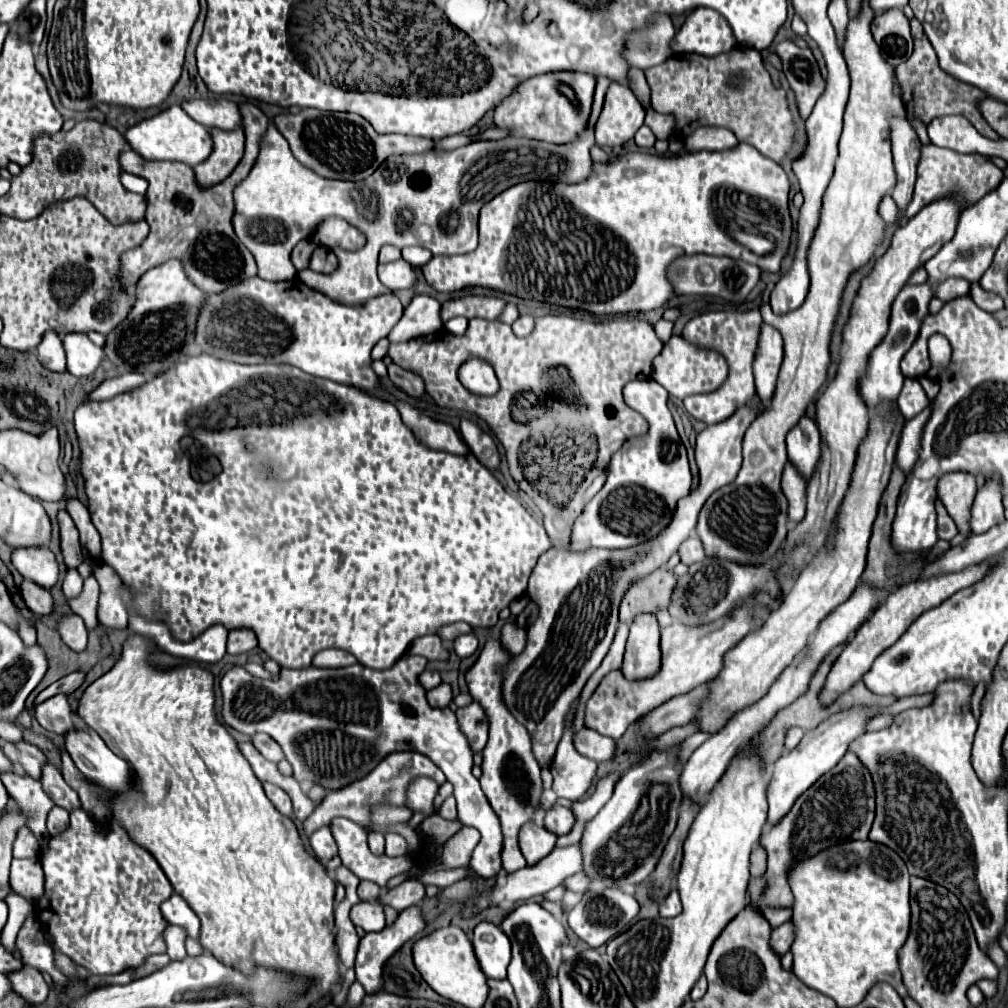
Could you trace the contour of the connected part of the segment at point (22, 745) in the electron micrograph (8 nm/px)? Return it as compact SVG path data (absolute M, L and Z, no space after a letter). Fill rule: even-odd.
M20 740L16 744L2 744L2 750L6 752L10 762L20 764L28 776L32 776L34 780L40 780L42 766L48 762L48 758L40 748L34 748L32 744Z

